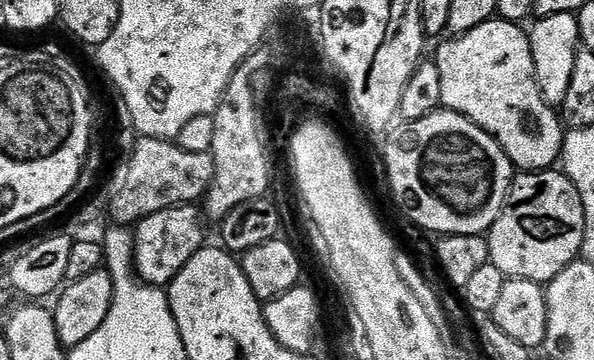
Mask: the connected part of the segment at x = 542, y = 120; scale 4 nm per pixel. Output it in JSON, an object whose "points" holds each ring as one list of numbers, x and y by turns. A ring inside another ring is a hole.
{"points":[[490,18,465,36,445,39,445,44,436,52,434,63,441,76,441,105,449,112,462,114,489,132,521,173,542,172,551,169,555,165,552,163,561,159,566,132,557,109,547,104,540,92,528,32,522,28,519,23]]}

